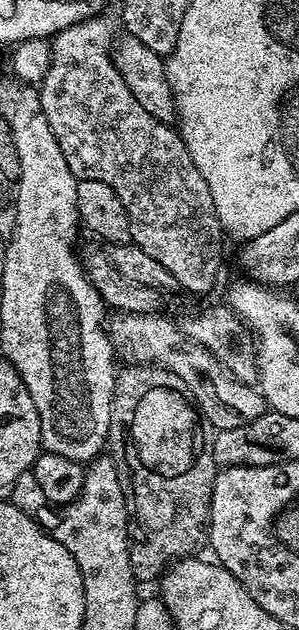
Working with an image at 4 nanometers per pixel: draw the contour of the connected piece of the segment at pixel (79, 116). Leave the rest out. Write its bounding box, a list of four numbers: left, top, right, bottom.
[38,17,224,295]

